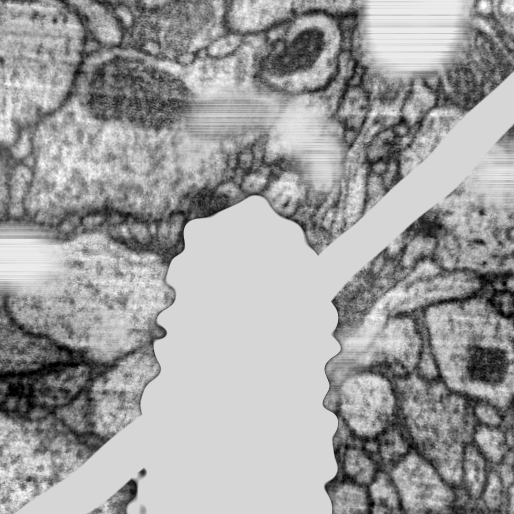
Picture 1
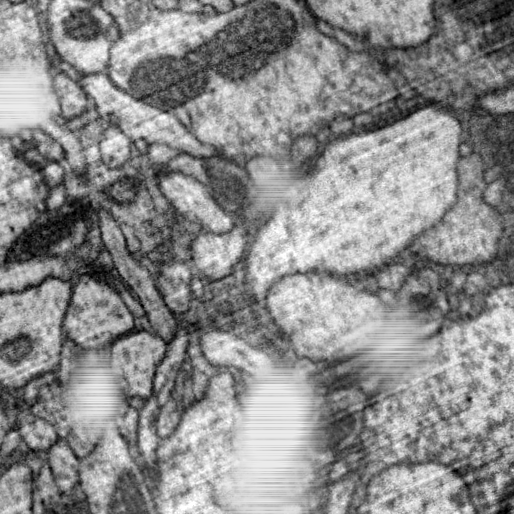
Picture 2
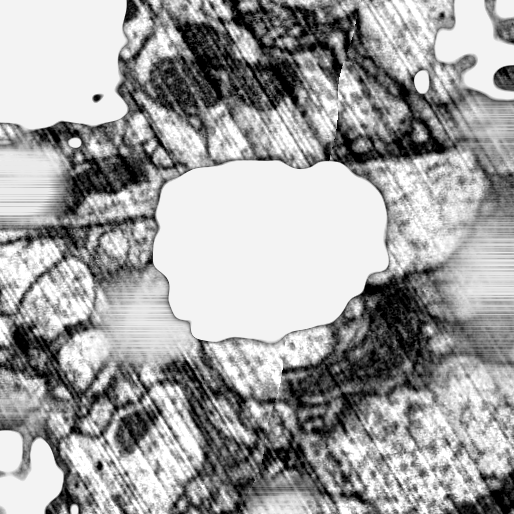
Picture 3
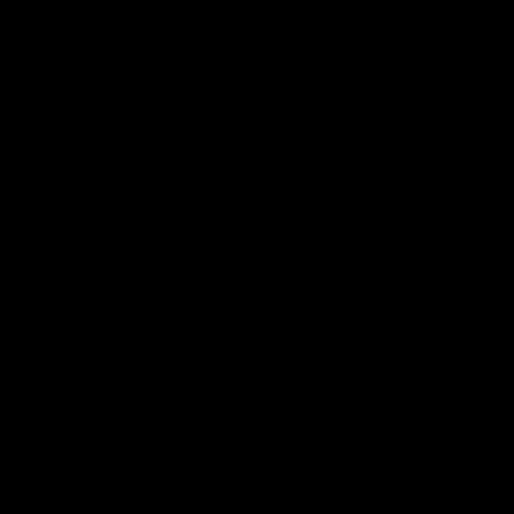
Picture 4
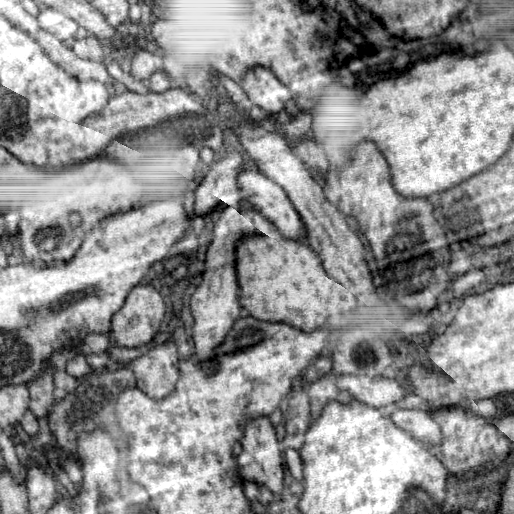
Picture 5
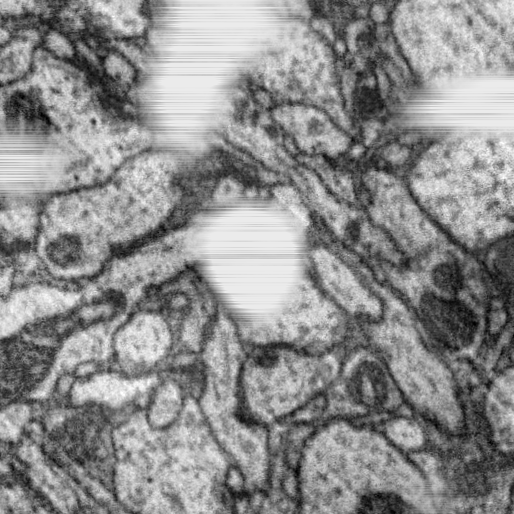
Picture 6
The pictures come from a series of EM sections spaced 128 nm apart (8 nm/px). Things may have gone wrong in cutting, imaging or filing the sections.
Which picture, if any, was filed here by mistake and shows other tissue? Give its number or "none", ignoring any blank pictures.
none

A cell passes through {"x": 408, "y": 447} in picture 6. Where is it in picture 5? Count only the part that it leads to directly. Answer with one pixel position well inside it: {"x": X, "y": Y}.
{"x": 375, "y": 391}

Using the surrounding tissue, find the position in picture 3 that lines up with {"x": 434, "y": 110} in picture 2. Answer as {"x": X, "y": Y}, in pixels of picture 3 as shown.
{"x": 452, "y": 166}

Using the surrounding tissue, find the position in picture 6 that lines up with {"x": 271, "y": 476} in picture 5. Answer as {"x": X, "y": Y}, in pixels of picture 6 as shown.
{"x": 267, "y": 507}

